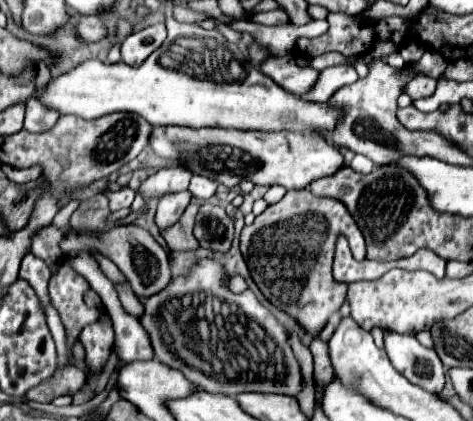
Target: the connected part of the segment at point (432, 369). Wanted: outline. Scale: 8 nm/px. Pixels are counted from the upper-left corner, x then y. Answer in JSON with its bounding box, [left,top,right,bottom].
[383,329,445,391]

